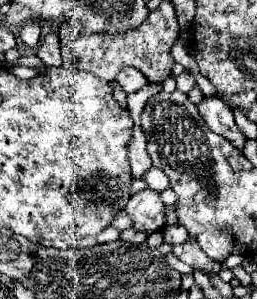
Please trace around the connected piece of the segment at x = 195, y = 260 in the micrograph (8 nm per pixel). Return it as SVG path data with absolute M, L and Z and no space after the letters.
M189 238L181 246L173 246L173 254L185 264L189 264L193 268L201 268L205 274L209 274L209 272L217 274L219 272L219 264L215 260L209 260L209 256L205 256L205 252L201 252L197 240L193 240L193 238Z

